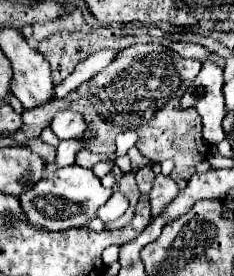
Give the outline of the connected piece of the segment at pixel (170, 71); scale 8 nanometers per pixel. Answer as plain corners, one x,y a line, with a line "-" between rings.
156,43
148,45
132,45
116,55
112,63
96,73
90,81
80,85
64,99
52,99
40,109
24,111
24,131
20,131
22,141
36,139
46,129
48,119
52,119
58,111
76,109
82,113
88,131
95,137
85,142
83,149
95,154
108,155
114,147
116,133
134,129
138,133
136,149
150,161
162,163
164,159
172,159
176,169
172,173
174,181
192,177
196,173
196,163
206,159
210,145
202,139
202,123
194,108
180,109
178,99
190,87
194,77
200,73
202,63
196,59
182,59
172,49
166,49

